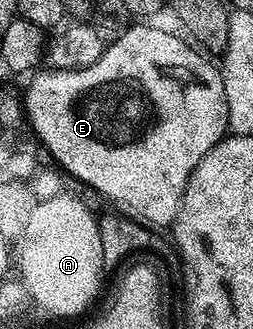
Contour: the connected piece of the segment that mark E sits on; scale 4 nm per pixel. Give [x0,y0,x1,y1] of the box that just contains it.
[22,25,229,229]

